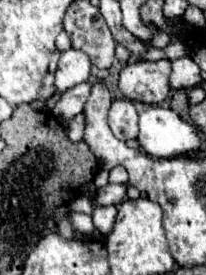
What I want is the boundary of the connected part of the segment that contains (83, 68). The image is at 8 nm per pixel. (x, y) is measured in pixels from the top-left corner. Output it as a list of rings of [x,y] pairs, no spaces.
[[[68,49],[62,53],[58,67],[54,71],[54,89],[56,93],[46,99],[46,109],[52,109],[58,101],[58,95],[66,93],[74,85],[90,79],[90,57],[84,51]]]

